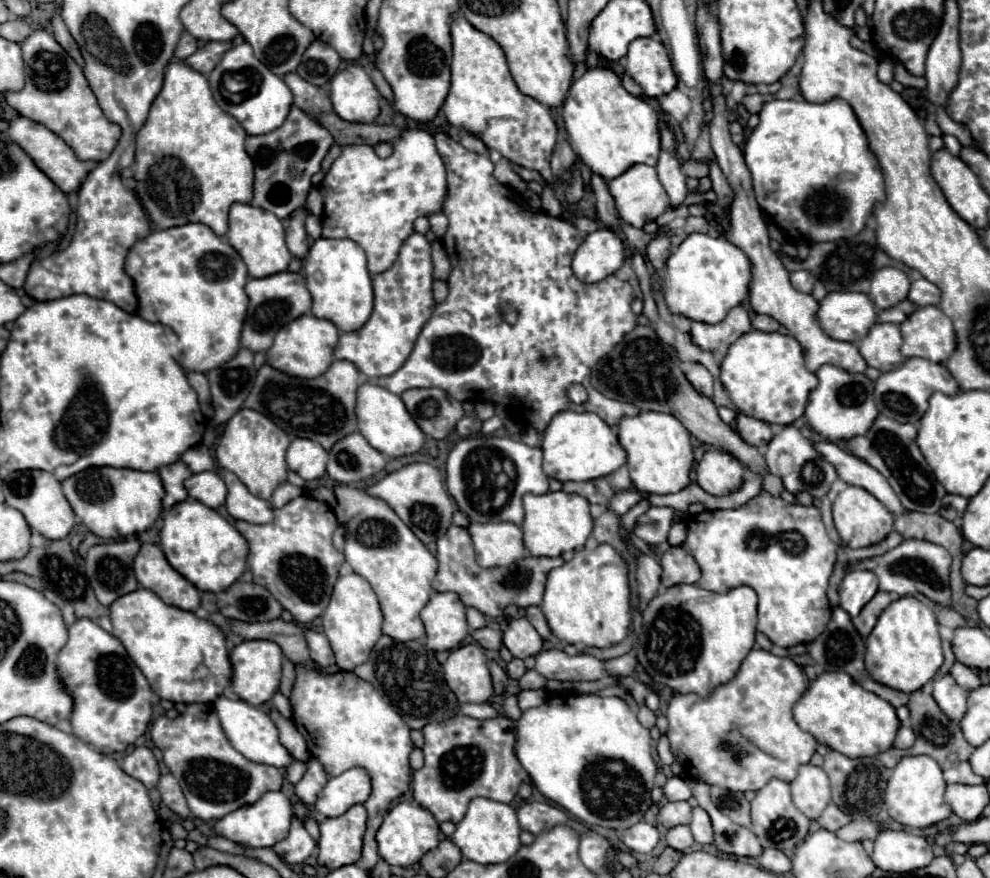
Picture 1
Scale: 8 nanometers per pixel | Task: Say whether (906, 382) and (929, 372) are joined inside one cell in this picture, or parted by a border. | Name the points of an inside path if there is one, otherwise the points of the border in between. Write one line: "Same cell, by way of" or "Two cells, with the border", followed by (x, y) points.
Same cell, by way of (915, 377)

